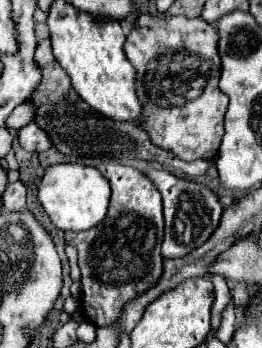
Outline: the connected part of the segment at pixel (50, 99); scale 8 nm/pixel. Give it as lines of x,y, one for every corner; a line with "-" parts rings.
43,39
37,43
35,49
35,61
41,67
41,85
33,91
33,97
29,97
29,103
35,103
35,117
33,121
49,135
51,143
55,149
59,149
63,155
69,157
99,157
107,161
127,161
127,159
143,159
151,163
159,163
167,169
187,173
189,177
199,177
205,175
209,163
207,161
183,161
175,157
169,151
161,151
157,145
151,143
149,135
139,129
135,123
117,123
109,121
109,117
93,111
85,101
77,97
73,91
69,77
57,59
51,53
51,39

